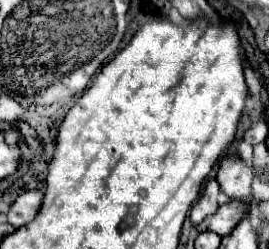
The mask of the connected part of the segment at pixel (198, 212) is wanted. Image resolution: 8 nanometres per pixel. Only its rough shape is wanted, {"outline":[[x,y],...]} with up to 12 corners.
{"outline":[[208,179],[190,209],[194,225],[216,211],[220,193],[216,179]]}

